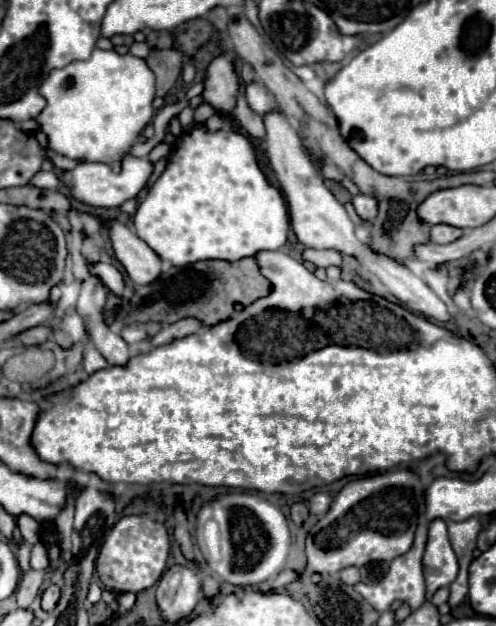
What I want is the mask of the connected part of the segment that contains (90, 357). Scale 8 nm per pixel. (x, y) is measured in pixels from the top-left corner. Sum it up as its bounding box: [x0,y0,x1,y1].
[83,347,109,375]

